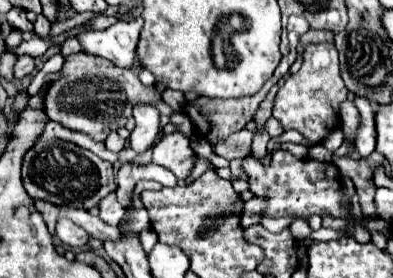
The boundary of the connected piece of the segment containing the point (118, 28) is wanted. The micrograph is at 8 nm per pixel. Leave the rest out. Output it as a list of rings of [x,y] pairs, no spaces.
[[[138,16],[133,22],[115,22],[111,28],[101,32],[79,34],[79,40],[87,54],[107,58],[121,68],[133,68],[137,62],[135,48],[143,24],[142,17]]]

